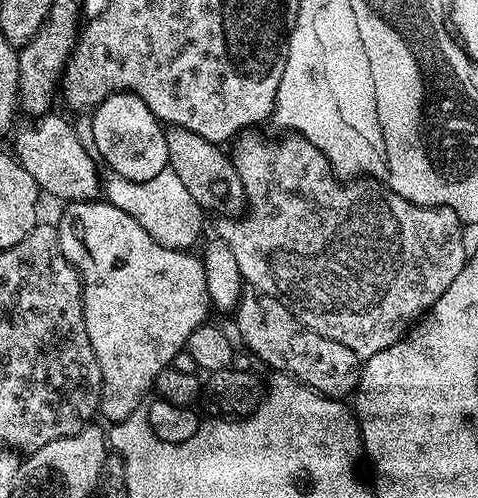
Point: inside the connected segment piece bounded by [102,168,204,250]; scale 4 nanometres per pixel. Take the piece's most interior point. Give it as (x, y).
(162, 206)

